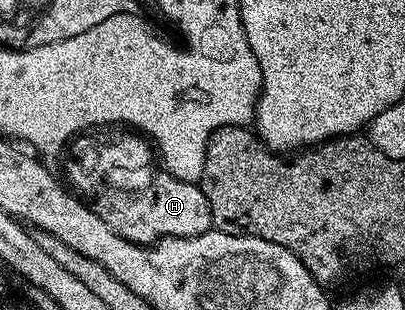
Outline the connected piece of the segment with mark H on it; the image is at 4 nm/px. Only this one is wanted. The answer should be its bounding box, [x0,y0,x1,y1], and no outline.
[90,175,213,245]

